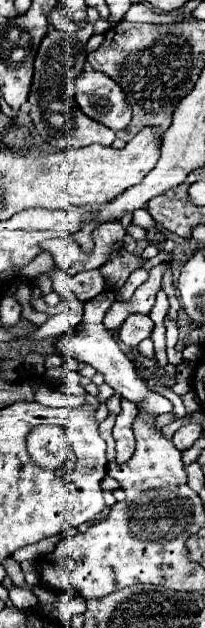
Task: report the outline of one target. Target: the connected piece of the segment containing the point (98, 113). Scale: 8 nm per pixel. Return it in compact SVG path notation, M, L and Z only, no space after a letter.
M84 71L74 83L74 99L82 113L90 119L110 127L112 131L124 129L132 119L132 107L126 101L120 85L100 71Z

